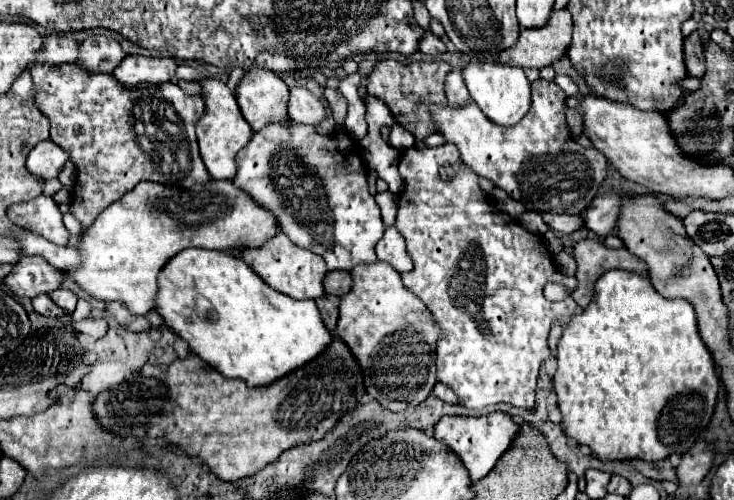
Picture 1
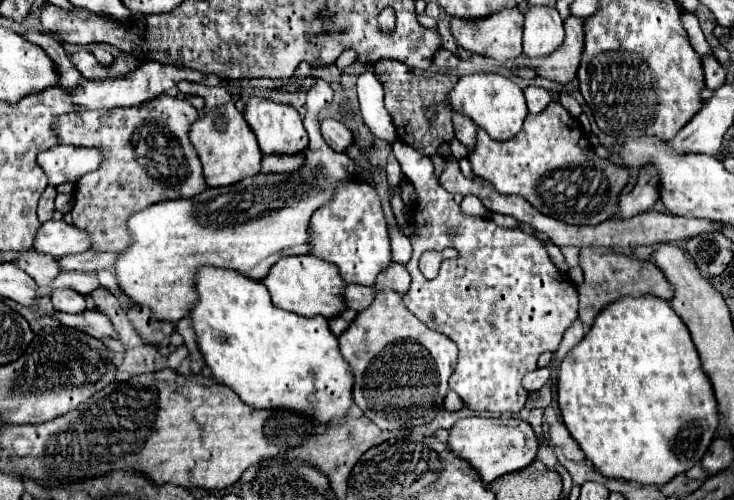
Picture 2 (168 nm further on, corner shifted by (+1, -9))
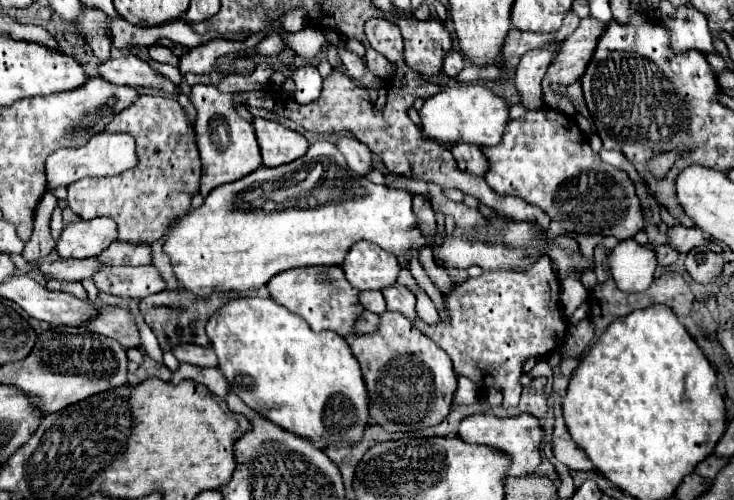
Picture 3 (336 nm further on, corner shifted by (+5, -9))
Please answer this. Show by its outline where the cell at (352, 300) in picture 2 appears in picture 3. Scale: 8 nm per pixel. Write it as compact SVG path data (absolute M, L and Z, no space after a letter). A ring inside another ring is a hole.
M362 292L360 294L360 304L376 314L382 314L386 310L386 300L382 296L382 292Z

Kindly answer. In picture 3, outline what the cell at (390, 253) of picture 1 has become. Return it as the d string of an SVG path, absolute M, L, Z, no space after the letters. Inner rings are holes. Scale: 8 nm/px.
M398 284L398 286L392 286L388 290L382 290L382 294L386 298L388 310L400 312L408 320L416 320L418 318L418 314L416 314L416 296L408 288Z

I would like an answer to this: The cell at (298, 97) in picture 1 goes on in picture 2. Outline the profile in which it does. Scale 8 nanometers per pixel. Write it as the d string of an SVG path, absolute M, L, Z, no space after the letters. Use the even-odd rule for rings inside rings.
M322 118L320 132L322 132L322 138L328 142L328 146L332 146L336 152L344 152L344 148L354 142L352 132L334 118Z

